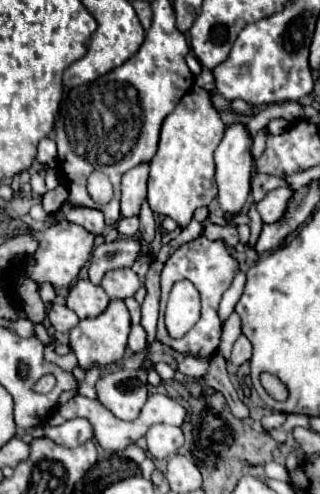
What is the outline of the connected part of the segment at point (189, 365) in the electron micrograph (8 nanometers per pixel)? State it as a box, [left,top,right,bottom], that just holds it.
[176,357,210,379]

